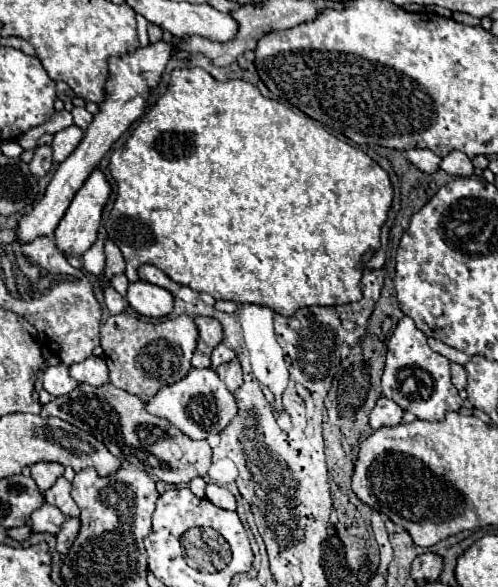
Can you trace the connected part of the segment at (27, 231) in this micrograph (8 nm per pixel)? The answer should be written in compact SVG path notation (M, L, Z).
M160 40L156 44L150 44L148 48L138 48L134 54L130 54L126 58L110 58L110 80L106 84L108 96L100 104L100 112L94 116L94 122L90 124L90 128L84 134L78 148L58 166L58 170L56 170L54 178L50 180L42 200L32 208L30 214L24 214L18 220L16 240L20 244L28 244L38 236L52 236L54 234L54 230L56 230L58 222L62 220L64 212L68 210L74 194L82 188L82 184L92 174L92 170L98 166L102 156L112 148L112 144L120 138L120 134L124 130L128 130L128 126L132 122L136 122L140 118L140 114L144 112L144 106L148 104L148 94L152 92L154 86L158 86L160 74L166 68L168 56L174 50L176 50L174 46Z

